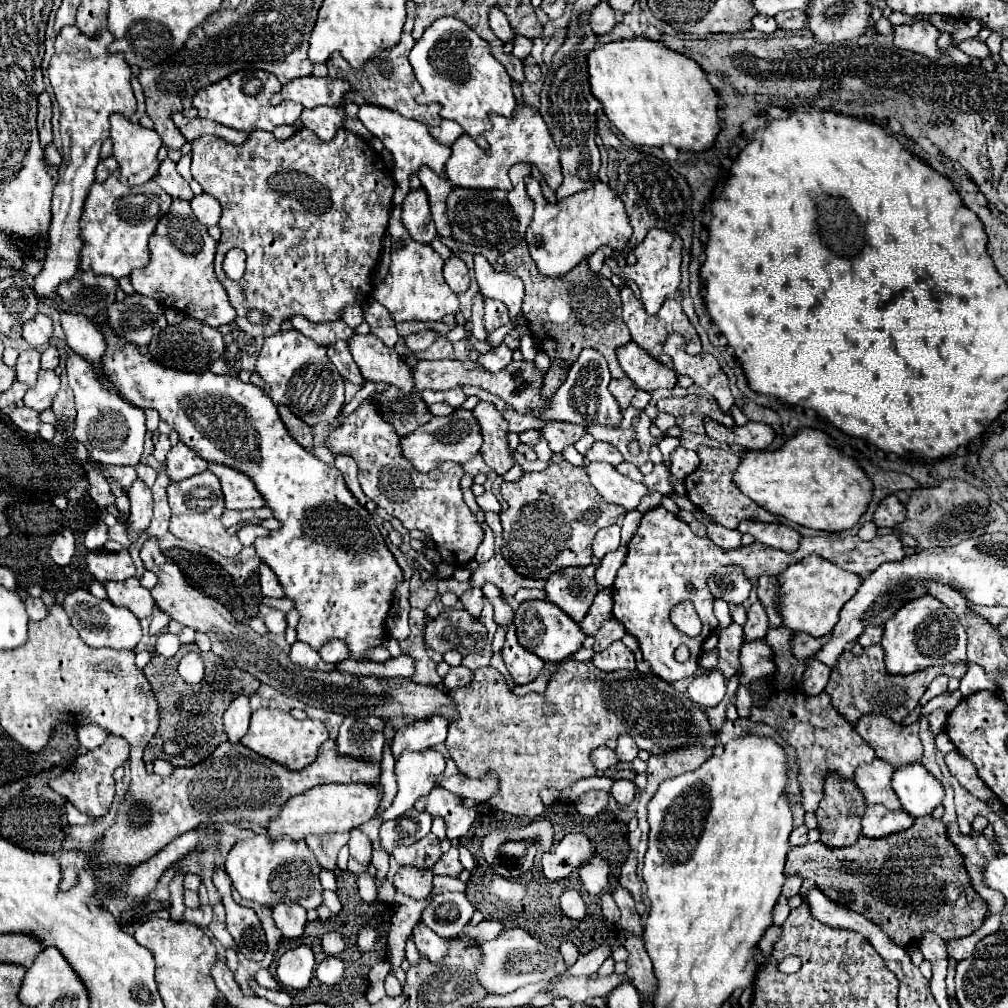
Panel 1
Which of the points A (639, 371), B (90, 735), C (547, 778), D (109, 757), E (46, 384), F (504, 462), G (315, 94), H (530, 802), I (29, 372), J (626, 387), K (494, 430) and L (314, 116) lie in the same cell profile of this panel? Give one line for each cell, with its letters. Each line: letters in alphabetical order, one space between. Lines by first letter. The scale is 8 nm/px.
A
B
C H
D
E
F K
G
I
J
L

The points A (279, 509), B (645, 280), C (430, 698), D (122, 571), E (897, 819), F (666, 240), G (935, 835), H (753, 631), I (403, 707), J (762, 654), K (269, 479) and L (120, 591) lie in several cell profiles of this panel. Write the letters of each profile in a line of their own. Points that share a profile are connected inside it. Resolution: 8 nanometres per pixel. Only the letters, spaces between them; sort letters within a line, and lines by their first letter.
A K
B F
C I
D
E
G
H
J
L

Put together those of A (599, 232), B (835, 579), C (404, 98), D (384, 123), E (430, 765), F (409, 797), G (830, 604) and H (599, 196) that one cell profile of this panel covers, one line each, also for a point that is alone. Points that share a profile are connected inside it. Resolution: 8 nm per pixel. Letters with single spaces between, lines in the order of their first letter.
A H
B G
C
D
E F

